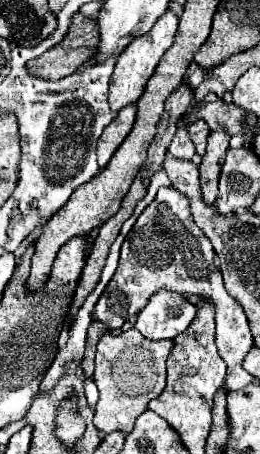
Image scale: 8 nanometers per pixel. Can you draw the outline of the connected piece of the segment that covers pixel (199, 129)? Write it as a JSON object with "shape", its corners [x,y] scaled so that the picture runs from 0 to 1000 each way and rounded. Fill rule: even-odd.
{"shape":[[[762,262],[762,267],[746,267],[746,271],[723,275],[723,293],[731,293],[731,306],[738,306],[746,319],[754,319],[754,337],[762,337],[762,341],[785,341],[792,306],[800,306],[800,297],[808,297],[800,275],[792,275],[777,262]]]}

